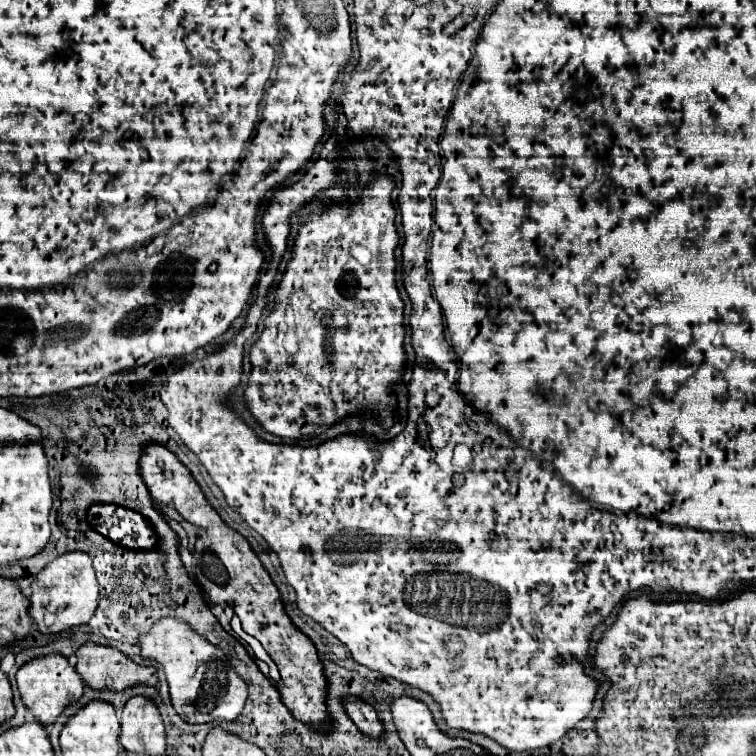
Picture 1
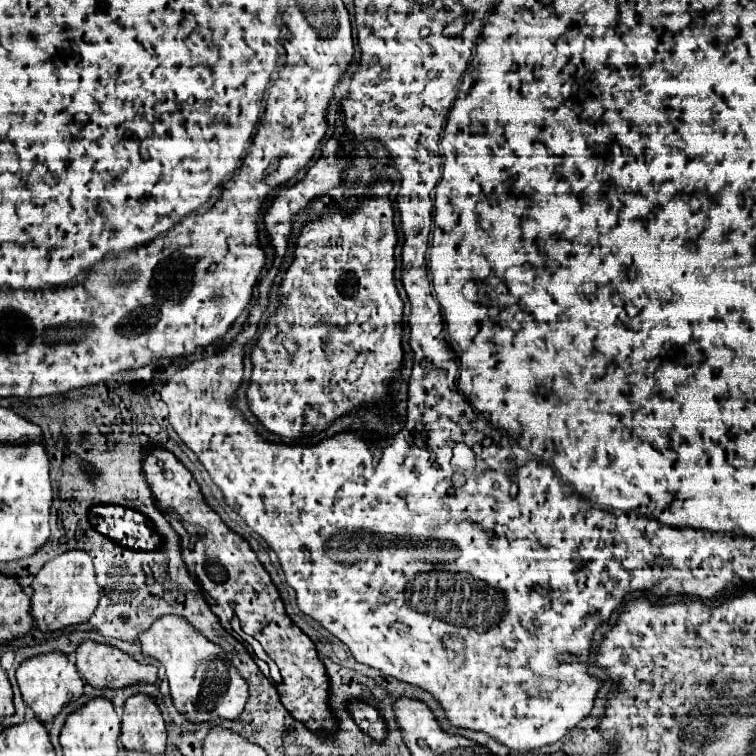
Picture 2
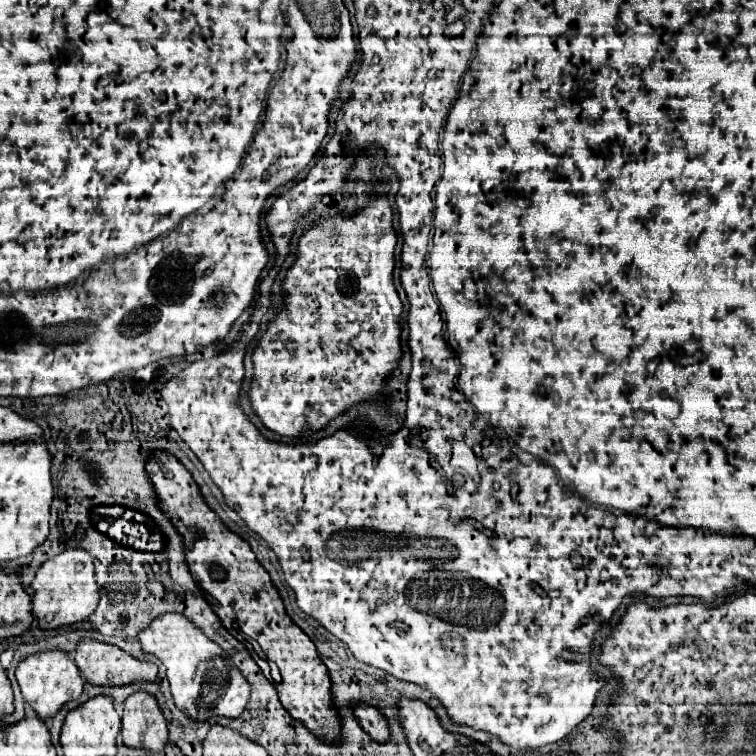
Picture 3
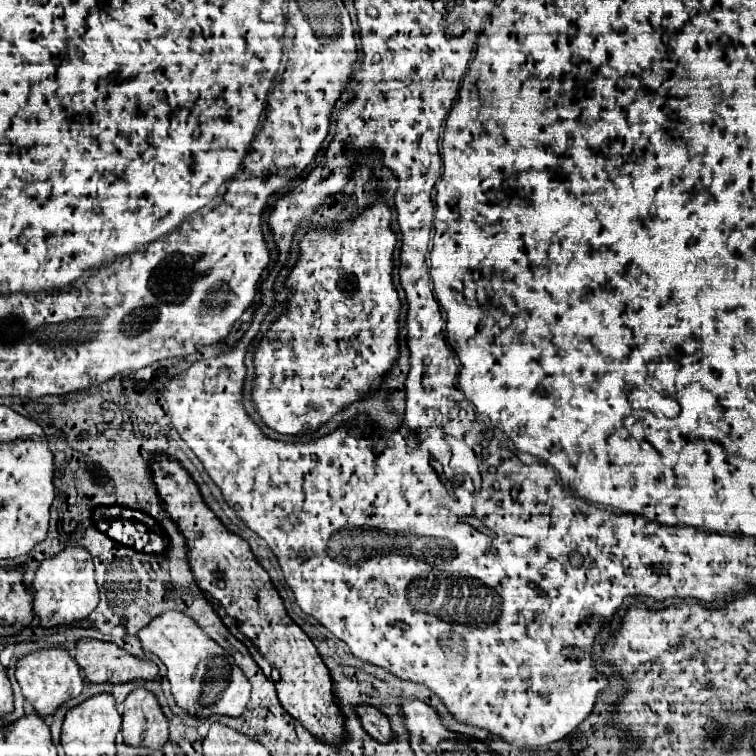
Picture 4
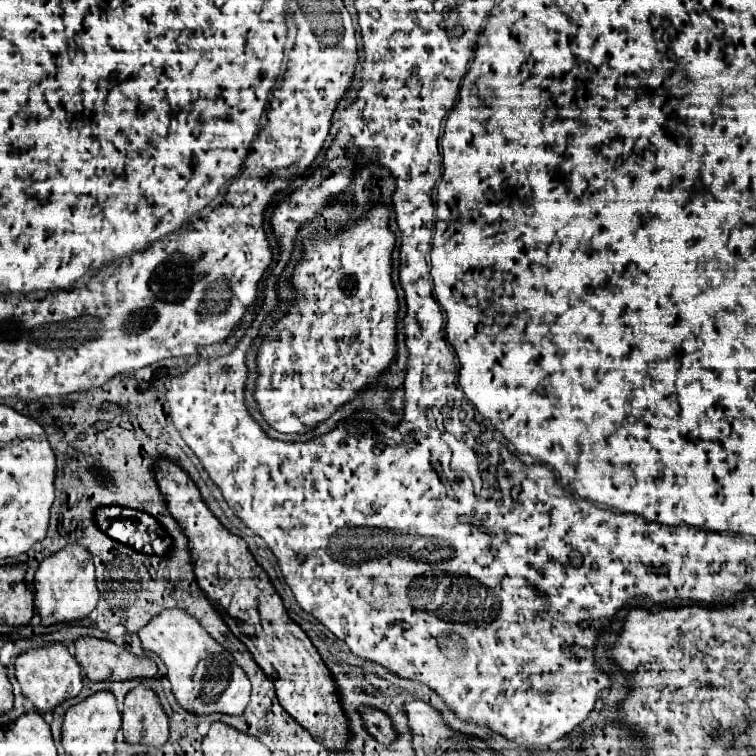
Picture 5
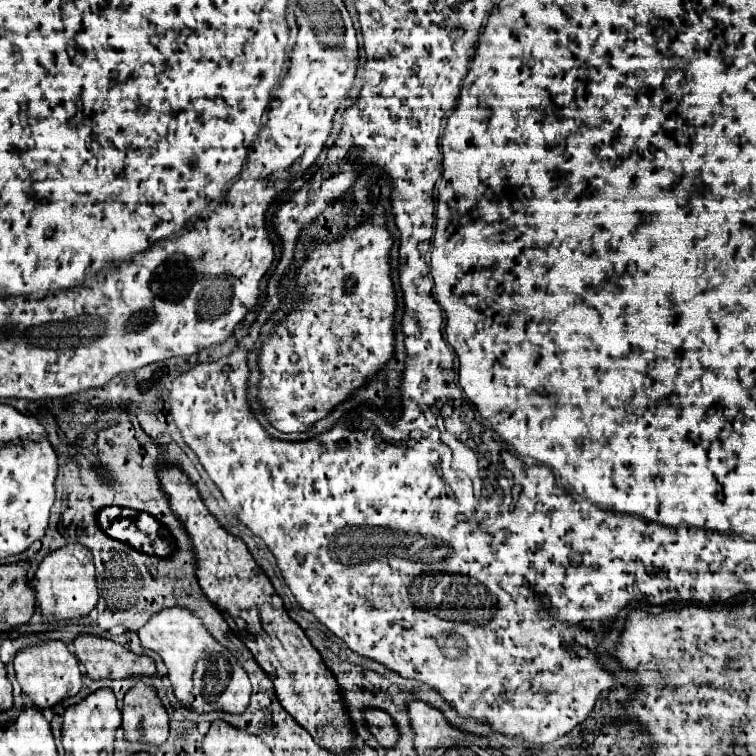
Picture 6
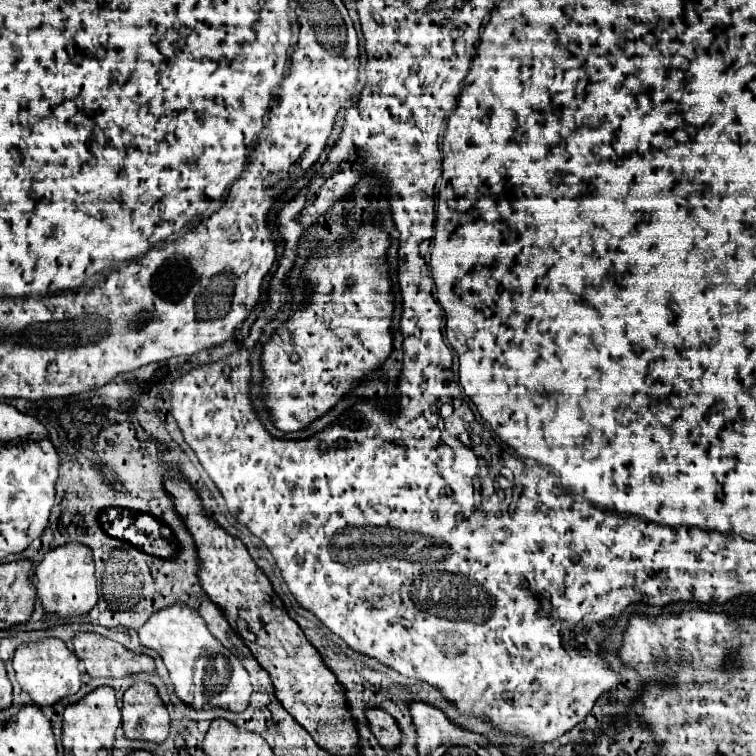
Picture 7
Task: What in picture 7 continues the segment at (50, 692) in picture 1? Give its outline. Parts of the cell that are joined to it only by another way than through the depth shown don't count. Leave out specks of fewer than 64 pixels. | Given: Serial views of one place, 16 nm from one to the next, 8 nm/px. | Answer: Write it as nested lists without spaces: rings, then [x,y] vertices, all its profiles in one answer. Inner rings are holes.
[[[46,638],[36,644],[20,646],[14,654],[14,672],[18,678],[18,684],[24,692],[32,698],[36,706],[52,706],[60,702],[64,696],[72,696],[80,690],[80,668],[76,654],[68,650],[68,646],[58,638]]]

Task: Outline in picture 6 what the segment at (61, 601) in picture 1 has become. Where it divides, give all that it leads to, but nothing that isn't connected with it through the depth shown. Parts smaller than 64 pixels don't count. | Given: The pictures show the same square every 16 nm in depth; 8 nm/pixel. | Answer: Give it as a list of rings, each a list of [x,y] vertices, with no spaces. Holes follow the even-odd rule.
[[[66,544],[64,548],[48,554],[40,562],[32,586],[36,590],[36,606],[40,608],[42,620],[46,624],[54,620],[72,620],[88,616],[98,602],[92,552],[80,544]]]

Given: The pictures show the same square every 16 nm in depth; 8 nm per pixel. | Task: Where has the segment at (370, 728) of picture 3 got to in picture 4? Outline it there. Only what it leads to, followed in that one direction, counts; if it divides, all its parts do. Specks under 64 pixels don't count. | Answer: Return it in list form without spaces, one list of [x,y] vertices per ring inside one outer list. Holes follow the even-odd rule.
[[[360,704],[356,708],[356,716],[362,722],[362,728],[376,740],[382,744],[388,744],[392,740],[392,730],[390,730],[390,722],[388,718],[374,706],[366,706]]]

